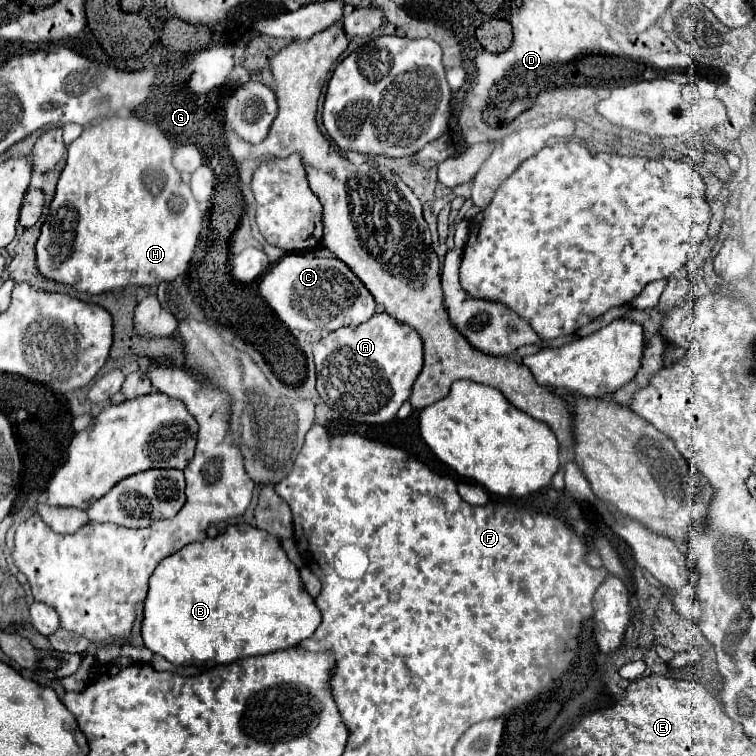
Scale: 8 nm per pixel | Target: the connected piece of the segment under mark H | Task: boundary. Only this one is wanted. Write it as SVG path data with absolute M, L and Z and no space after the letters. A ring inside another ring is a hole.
M109 117L83 129L67 149L67 165L35 243L39 273L91 295L175 281L191 261L203 213L171 165L169 139L137 117Z

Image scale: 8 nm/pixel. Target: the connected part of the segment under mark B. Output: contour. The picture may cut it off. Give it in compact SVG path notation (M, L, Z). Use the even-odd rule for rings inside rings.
M239 523L229 525L217 539L191 543L163 559L163 565L157 565L149 581L141 633L149 651L176 667L201 666L211 661L215 666L295 647L299 641L311 637L319 623L321 613L307 593L297 567L281 549L279 539L257 527Z

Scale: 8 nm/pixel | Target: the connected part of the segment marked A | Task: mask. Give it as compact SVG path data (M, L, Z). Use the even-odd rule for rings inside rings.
M387 313L373 315L359 327L341 327L323 337L315 347L317 391L341 417L361 423L389 423L409 399L417 373L423 369L423 343L419 333L401 325ZM359 373L359 383L355 381Z

